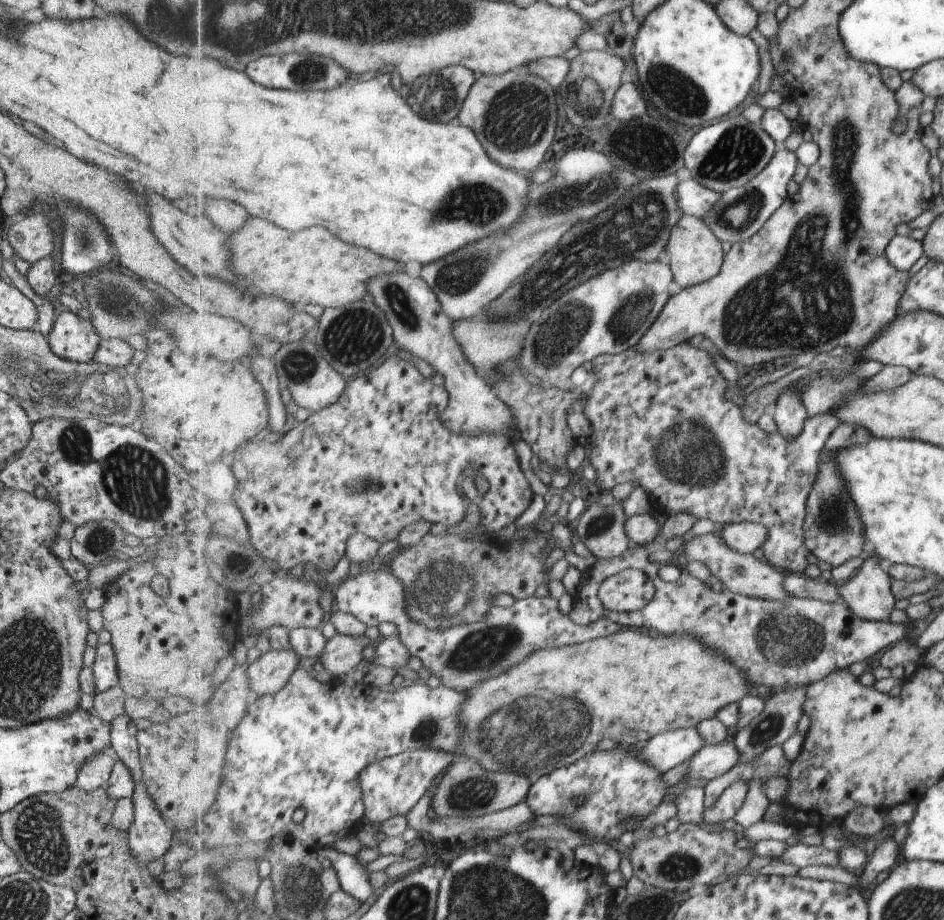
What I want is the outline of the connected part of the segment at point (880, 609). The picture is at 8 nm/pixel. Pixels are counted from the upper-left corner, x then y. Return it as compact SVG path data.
M875 553L863 559L859 572L839 587L839 593L859 619L887 622L895 601L889 592L890 576L879 568L879 562Z

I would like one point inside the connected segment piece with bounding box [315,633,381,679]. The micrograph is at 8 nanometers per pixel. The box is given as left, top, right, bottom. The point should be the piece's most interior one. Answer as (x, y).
(342, 654)

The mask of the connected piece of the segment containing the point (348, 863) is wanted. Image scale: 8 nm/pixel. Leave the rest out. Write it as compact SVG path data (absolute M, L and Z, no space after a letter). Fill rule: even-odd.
M330 848L319 850L318 853L321 859L323 857L329 858L332 868L336 870L337 876L339 876L342 890L345 890L347 894L351 894L361 903L374 897L374 890L371 888L371 882L369 882L370 873L367 874L367 870L364 868L367 864L361 865L357 861L357 854L355 856L353 854L341 854L341 852Z

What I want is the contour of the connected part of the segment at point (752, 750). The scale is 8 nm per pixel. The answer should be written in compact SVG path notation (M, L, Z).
M793 687L785 691L777 691L773 694L767 702L765 702L765 710L759 714L752 722L737 731L735 734L734 744L737 750L741 752L741 762L749 762L757 760L757 756L761 756L765 750L773 748L773 746L781 746L793 738L797 734L799 722L806 714L805 702L807 701L807 690Z

